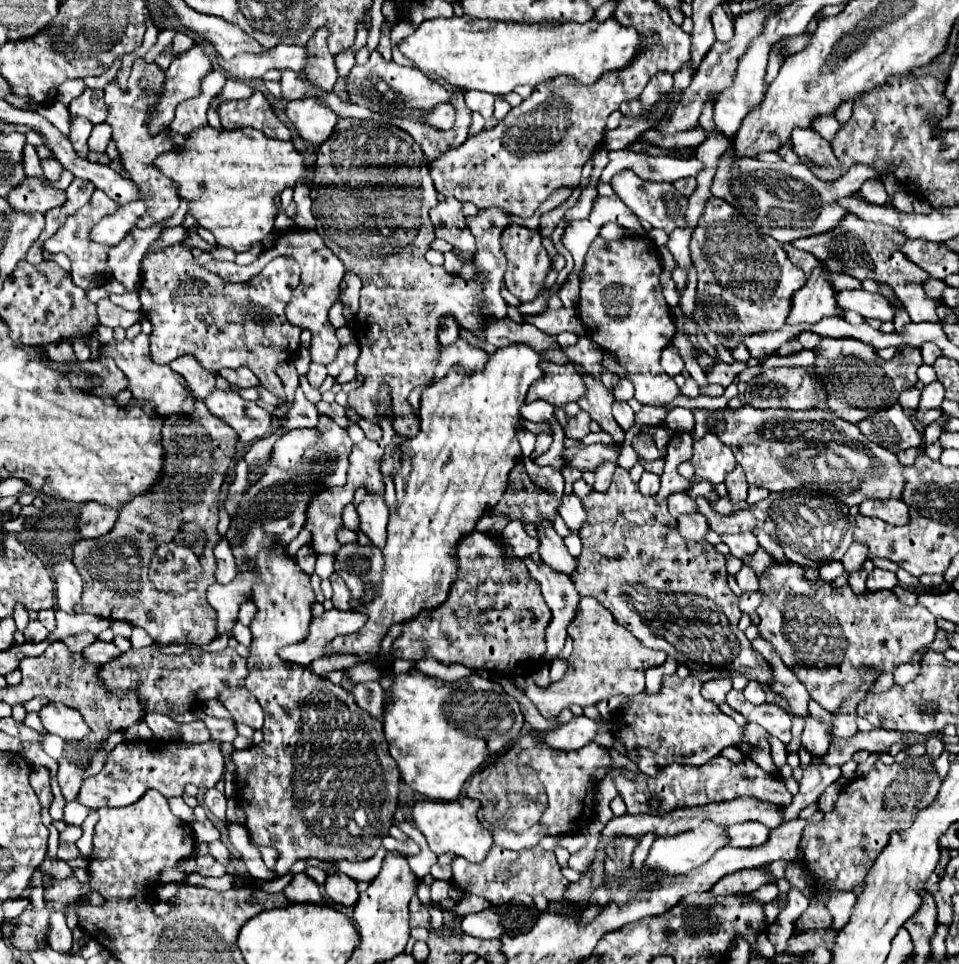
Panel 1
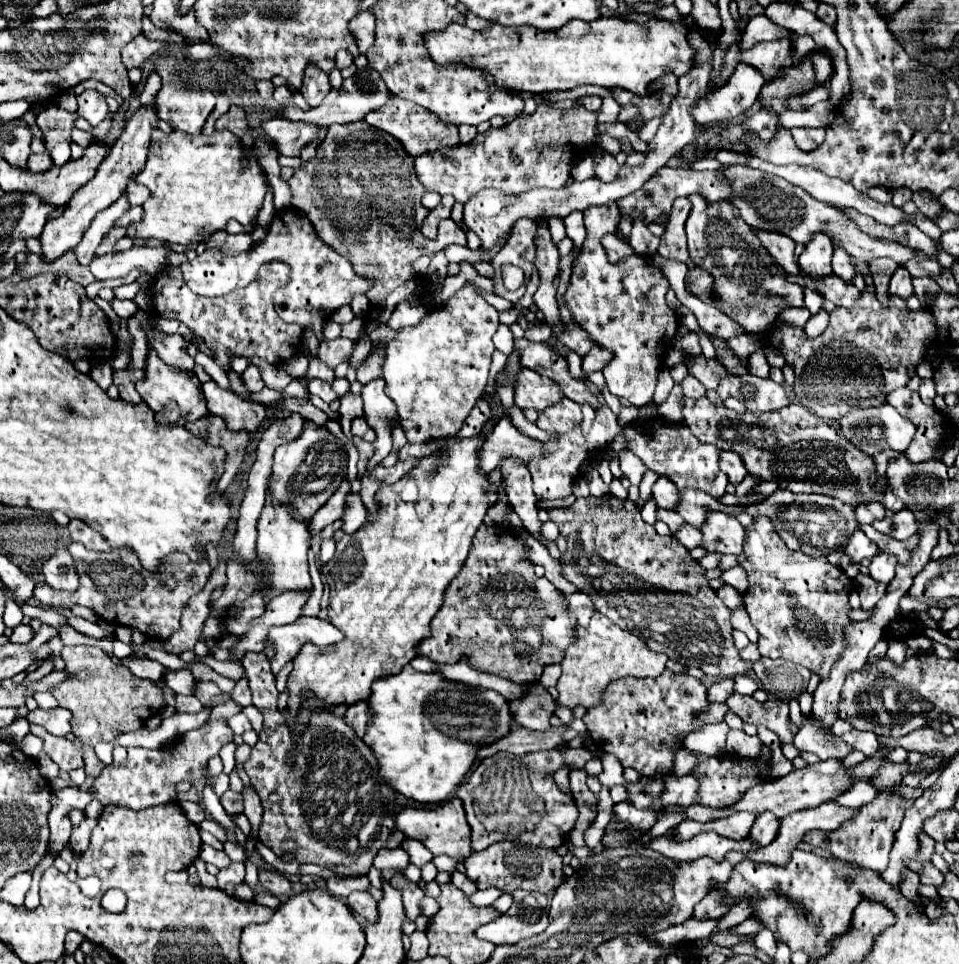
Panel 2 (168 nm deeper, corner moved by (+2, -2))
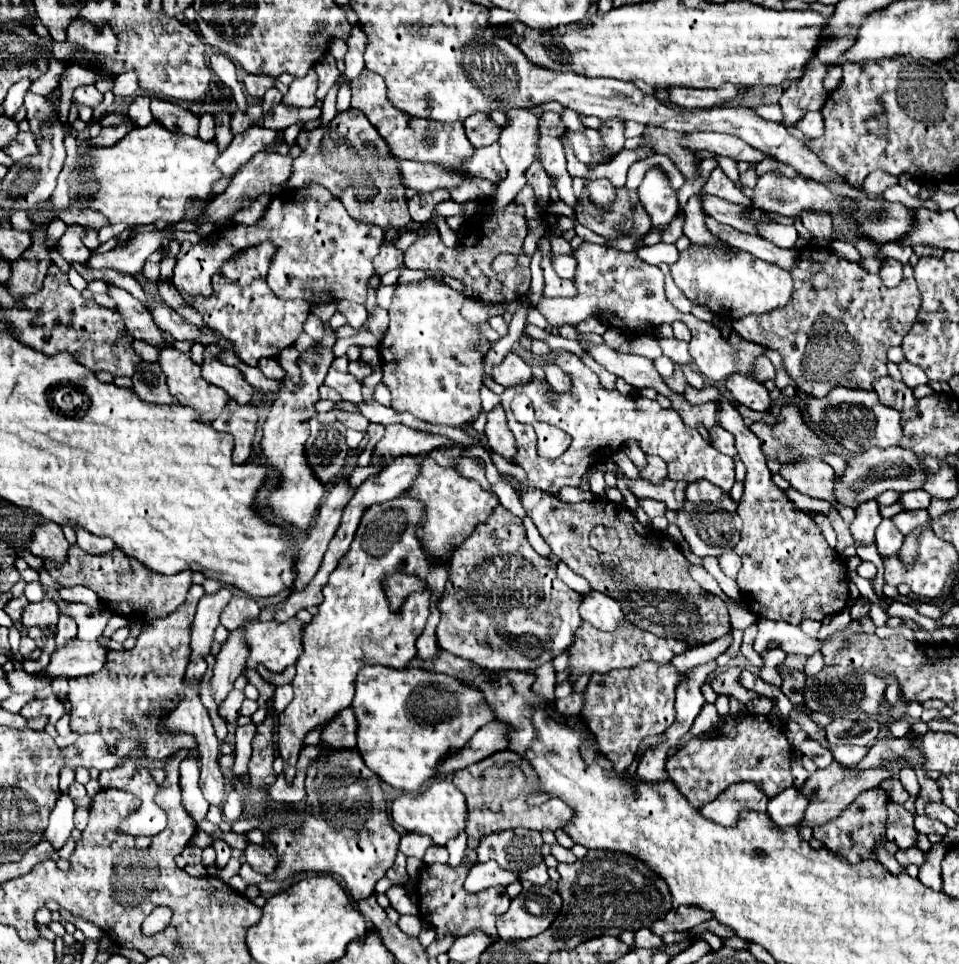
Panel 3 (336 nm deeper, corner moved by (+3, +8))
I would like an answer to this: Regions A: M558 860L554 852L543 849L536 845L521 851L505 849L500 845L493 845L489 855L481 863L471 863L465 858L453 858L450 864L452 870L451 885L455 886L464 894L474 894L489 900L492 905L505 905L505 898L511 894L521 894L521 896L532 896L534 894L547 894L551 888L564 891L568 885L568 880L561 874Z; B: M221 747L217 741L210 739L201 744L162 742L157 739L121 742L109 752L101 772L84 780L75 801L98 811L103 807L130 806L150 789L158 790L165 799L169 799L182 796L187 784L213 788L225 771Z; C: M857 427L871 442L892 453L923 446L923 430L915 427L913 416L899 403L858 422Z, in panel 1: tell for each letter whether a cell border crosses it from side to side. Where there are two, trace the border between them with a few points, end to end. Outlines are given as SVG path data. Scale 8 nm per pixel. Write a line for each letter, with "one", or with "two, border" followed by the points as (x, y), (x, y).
A: one
B: one
C: one

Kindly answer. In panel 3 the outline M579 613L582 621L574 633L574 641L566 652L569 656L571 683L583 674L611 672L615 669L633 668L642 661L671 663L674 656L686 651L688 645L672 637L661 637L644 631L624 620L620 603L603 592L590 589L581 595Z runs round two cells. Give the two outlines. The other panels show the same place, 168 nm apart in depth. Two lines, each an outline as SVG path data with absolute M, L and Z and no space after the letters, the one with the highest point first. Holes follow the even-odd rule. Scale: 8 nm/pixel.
M593 589L581 595L579 613L582 621L602 631L614 631L619 622L624 620L620 603Z
M625 620L619 622L614 631L602 631L585 621L581 621L574 633L574 641L566 652L569 656L571 683L576 683L583 674L611 672L615 669L633 668L642 661L671 663L674 656L686 651L688 645L672 637L661 637L644 631Z

